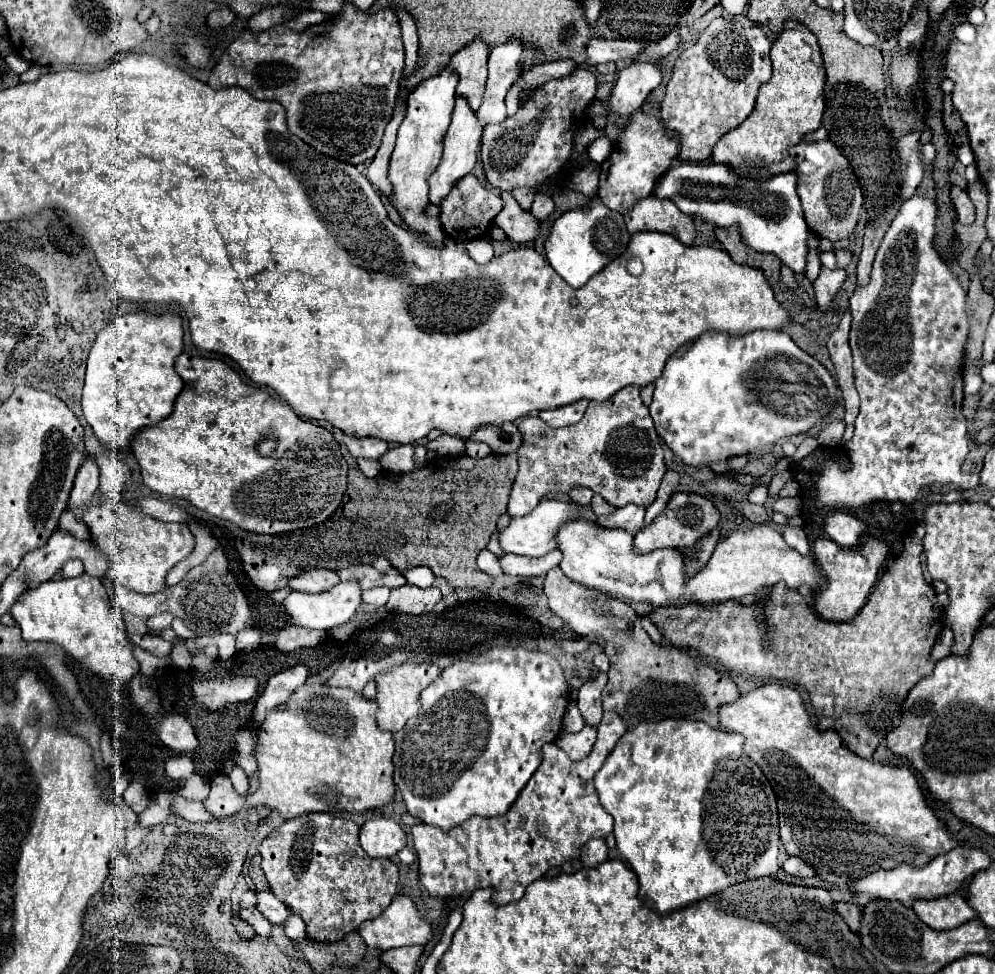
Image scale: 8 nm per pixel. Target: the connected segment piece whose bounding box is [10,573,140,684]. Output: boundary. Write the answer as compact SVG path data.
M84 573L75 578L42 582L38 588L22 594L10 614L22 628L24 640L54 642L62 646L68 656L88 670L88 674L102 676L116 684L126 684L140 668L132 654L132 642L124 632L124 620L112 606L110 594L100 578Z

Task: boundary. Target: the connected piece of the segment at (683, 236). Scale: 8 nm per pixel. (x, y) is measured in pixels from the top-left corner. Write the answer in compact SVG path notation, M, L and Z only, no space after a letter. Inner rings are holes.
M648 196L646 200L638 200L632 206L632 210L628 210L624 214L624 218L626 218L626 226L628 226L630 234L634 234L634 232L664 232L664 234L678 238L682 244L688 244L688 246L694 240L692 216L684 214L676 204L672 204L672 200L658 200L656 196Z

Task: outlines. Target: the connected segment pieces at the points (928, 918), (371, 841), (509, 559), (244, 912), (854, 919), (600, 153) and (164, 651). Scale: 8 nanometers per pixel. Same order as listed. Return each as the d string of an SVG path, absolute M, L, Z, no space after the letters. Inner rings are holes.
M948 894L934 900L920 900L914 902L912 910L924 924L934 930L954 930L964 922L972 920L972 916L976 916L976 912L960 894Z
M370 818L360 828L360 846L372 858L392 858L408 844L408 836L392 818Z
M552 550L542 558L526 558L514 554L502 554L498 558L500 568L504 574L510 576L546 576L546 572L560 562L560 552Z
M242 908L242 910L238 912L238 916L240 916L244 922L248 922L248 924L256 930L256 934L260 934L260 936L270 936L272 924L270 924L256 908Z
M838 902L836 908L838 908L838 912L842 914L842 918L848 922L850 930L852 930L852 932L858 932L858 930L860 930L860 920L862 920L860 906L856 906L856 904L852 904L852 902Z
M604 136L604 138L598 138L598 140L594 140L592 144L590 144L590 158L594 160L594 162L604 162L606 158L608 158L608 154L610 154L610 150L612 150L612 144L610 144L610 140Z
M136 634L130 640L136 646L140 646L140 648L152 652L152 654L158 654L158 656L168 656L168 652L172 650L172 644L170 642L166 642L164 638L158 638L158 636L150 636L150 634L144 634L144 636Z

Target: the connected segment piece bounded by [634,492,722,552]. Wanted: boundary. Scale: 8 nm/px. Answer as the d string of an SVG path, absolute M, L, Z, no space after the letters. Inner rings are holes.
M676 492L666 508L652 520L650 526L640 530L634 538L636 550L638 552L650 552L656 548L672 548L672 546L688 546L694 544L698 538L706 534L706 530L712 530L720 522L720 512L718 508L706 500L706 496L700 494L686 494L686 492Z

